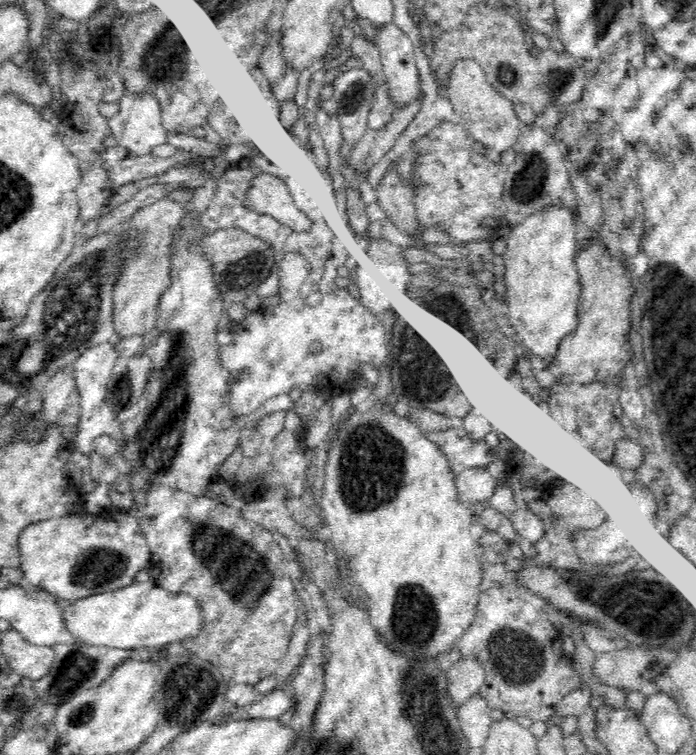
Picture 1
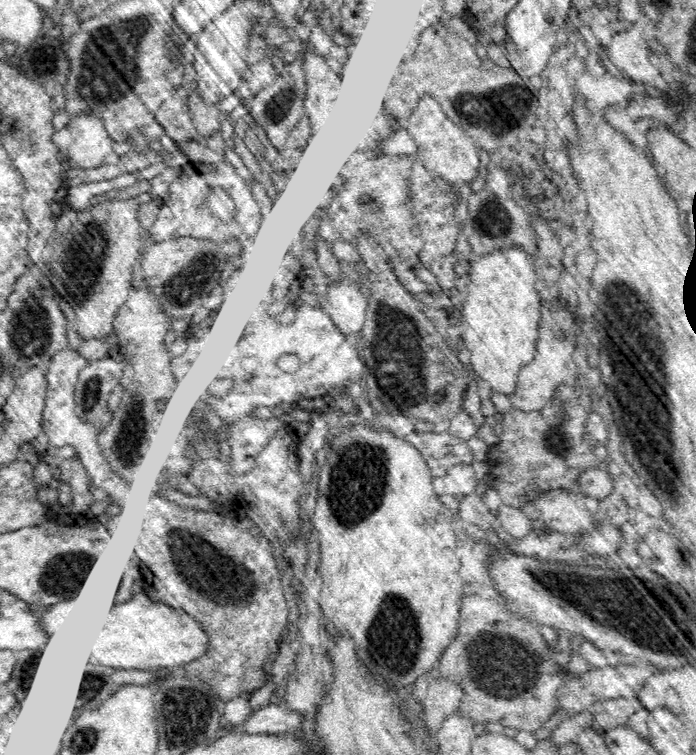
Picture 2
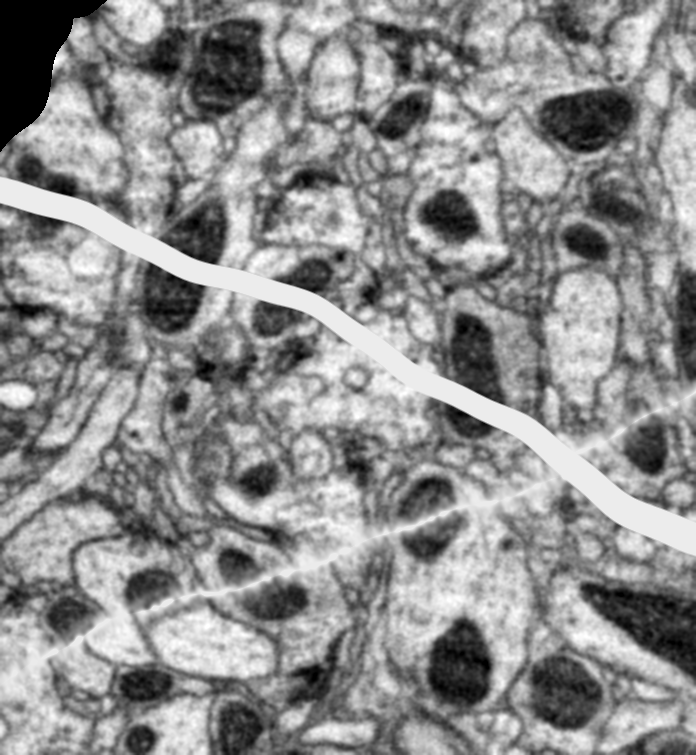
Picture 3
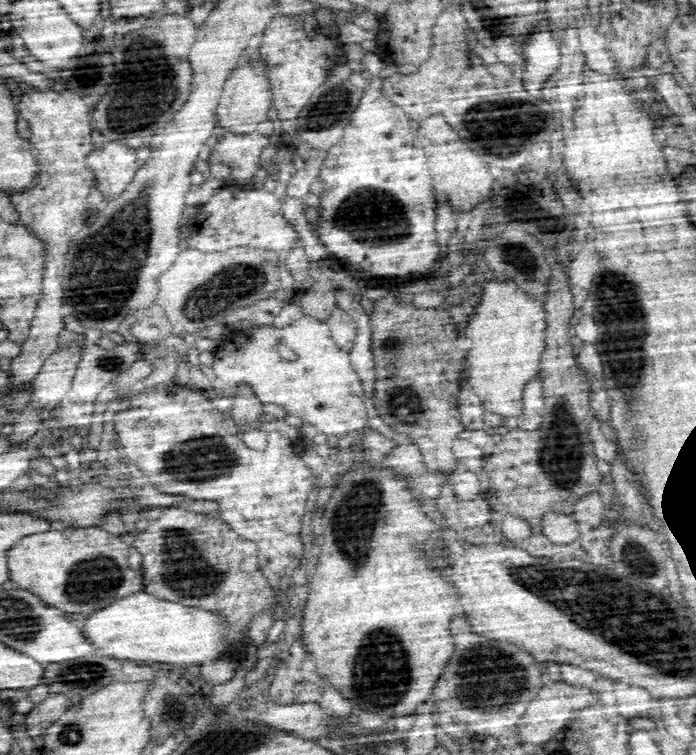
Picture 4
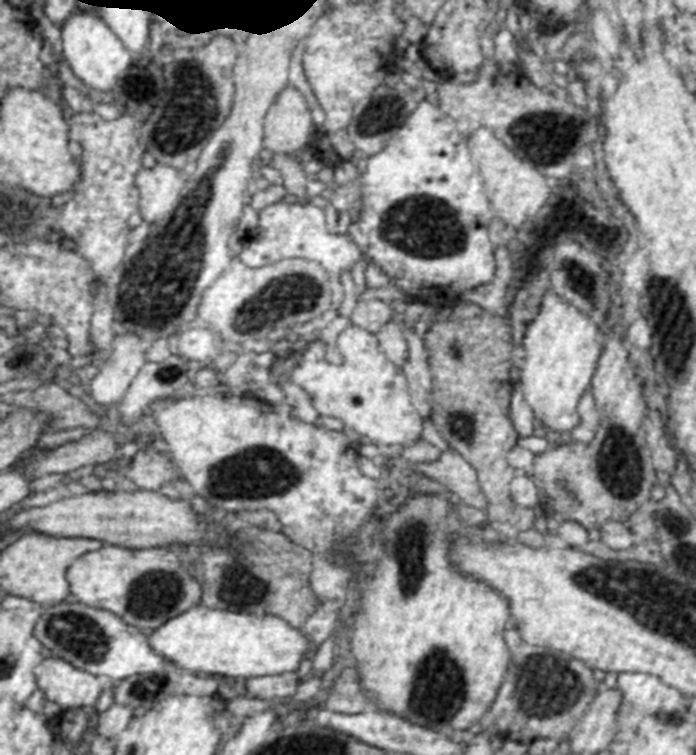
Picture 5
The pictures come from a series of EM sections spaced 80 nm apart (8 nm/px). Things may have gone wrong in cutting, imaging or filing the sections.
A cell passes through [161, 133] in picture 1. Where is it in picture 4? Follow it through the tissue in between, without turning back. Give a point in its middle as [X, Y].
[114, 166]

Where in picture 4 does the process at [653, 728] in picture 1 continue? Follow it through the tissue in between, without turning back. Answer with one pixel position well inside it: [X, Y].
[645, 752]

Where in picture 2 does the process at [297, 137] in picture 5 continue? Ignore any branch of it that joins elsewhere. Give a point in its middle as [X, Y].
[221, 55]

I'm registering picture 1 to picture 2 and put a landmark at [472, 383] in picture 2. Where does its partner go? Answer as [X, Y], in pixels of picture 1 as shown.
[517, 357]

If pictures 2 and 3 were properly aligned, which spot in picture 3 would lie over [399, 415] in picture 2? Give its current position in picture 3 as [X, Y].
[469, 440]

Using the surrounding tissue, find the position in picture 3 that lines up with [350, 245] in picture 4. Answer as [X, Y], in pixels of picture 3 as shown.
[426, 247]

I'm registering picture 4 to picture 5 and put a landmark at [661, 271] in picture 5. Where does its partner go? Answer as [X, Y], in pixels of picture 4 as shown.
[611, 267]

